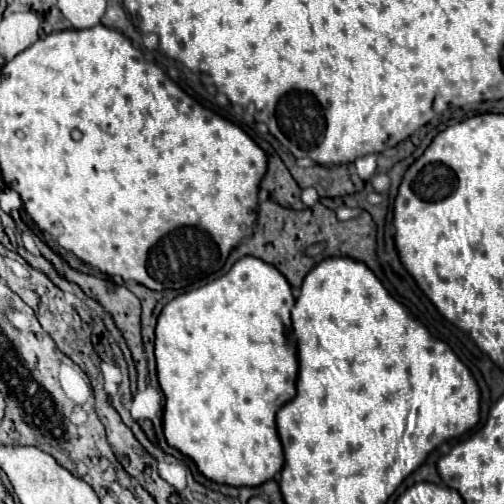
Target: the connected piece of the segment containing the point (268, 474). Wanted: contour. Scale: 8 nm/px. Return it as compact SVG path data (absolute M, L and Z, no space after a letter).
M248 255L248 257L242 257L240 261L236 261L226 275L206 283L204 287L198 287L190 293L184 293L184 295L178 295L176 299L172 299L158 317L156 351L154 353L156 353L158 383L166 395L166 407L164 407L166 441L168 441L168 445L172 445L178 451L182 451L184 455L188 455L198 465L198 471L216 483L226 483L226 485L234 485L234 487L256 487L256 485L262 485L262 483L270 481L272 477L276 477L284 467L284 449L282 449L278 429L276 429L276 411L284 403L294 399L294 395L296 395L298 353L296 353L296 345L292 345L288 341L288 329L292 325L292 321L290 321L292 307L294 307L294 295L292 295L292 287L286 281L286 277L274 265Z

